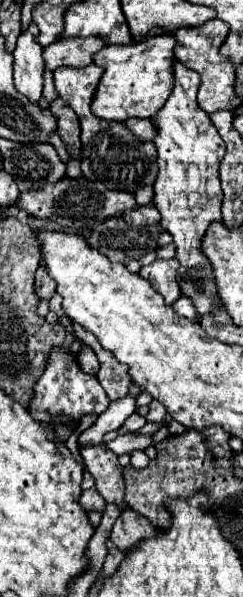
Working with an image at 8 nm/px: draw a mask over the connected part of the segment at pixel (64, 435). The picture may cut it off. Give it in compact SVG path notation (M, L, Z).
M52 352L48 366L46 366L46 372L36 382L36 394L34 394L28 410L30 410L30 414L34 414L34 420L54 426L54 430L58 432L58 438L62 442L66 442L74 430L64 424L54 424L52 422L54 416L68 416L74 422L78 422L86 414L102 414L108 406L110 406L110 400L108 400L104 388L98 384L96 376L84 374L80 370L80 366L74 364L70 352Z

